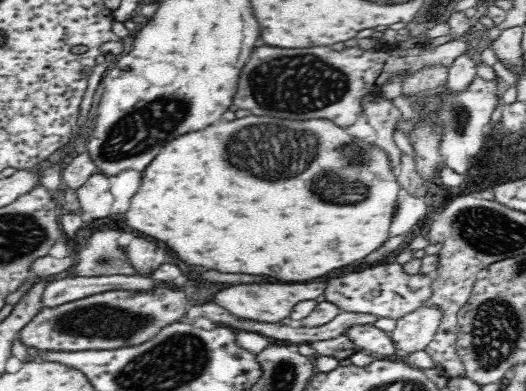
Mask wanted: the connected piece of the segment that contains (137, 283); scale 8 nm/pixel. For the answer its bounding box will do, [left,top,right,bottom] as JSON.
[41,275,157,307]

